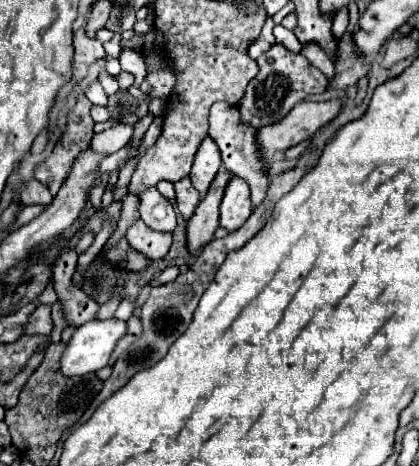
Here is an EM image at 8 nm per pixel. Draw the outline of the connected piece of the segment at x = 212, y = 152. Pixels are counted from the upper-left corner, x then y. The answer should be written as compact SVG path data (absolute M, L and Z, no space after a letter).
M203 138L197 154L195 154L195 162L193 162L193 168L191 168L191 182L193 186L205 194L209 184L213 182L217 170L221 166L221 154L217 152L217 144L213 142L213 138Z

